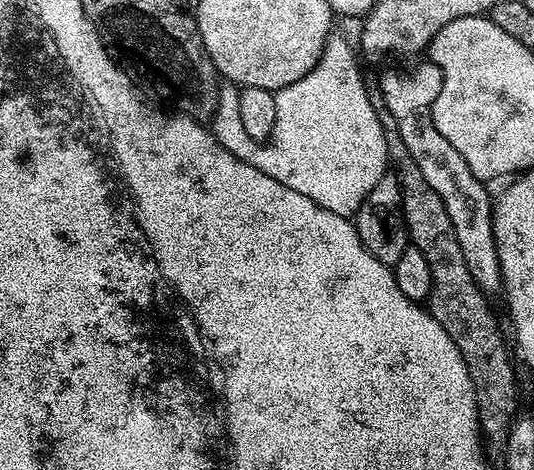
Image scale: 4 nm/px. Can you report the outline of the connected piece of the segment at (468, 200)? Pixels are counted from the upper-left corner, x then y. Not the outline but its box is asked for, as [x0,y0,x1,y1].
[377,60,503,296]

